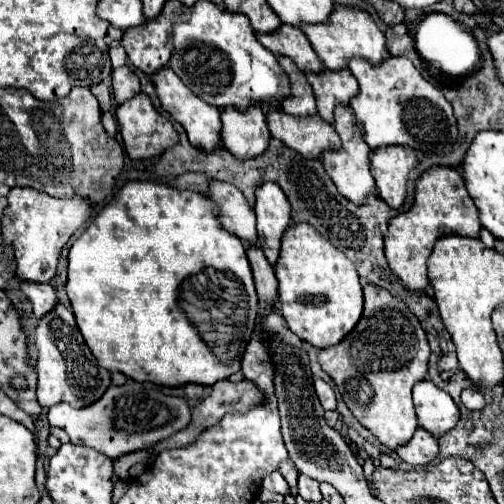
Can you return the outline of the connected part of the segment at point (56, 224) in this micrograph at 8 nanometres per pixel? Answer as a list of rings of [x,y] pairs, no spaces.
[[[12,187],[8,207],[2,215],[4,245],[14,251],[14,273],[20,281],[48,283],[56,275],[62,247],[88,221],[90,203],[86,199],[54,199],[32,187]]]

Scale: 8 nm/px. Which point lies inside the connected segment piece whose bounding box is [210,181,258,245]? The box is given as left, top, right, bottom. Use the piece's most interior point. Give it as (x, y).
(238, 218)

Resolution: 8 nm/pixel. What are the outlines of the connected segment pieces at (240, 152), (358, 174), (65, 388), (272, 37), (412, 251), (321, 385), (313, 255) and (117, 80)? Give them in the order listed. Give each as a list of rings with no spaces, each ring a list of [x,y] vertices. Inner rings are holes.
[[[228,107],[228,111],[220,113],[220,119],[222,143],[234,157],[250,159],[266,151],[270,131],[260,107],[248,107],[248,111],[236,111],[234,107]]]
[[[336,105],[334,127],[336,127],[336,133],[340,135],[340,139],[342,139],[342,147],[338,151],[324,151],[322,153],[324,169],[330,175],[330,179],[334,181],[334,185],[338,187],[338,191],[346,199],[350,199],[356,205],[362,205],[364,197],[374,191],[374,177],[370,175],[370,169],[368,169],[370,147],[362,139],[362,133],[360,133],[360,129],[356,125],[356,117],[354,117],[350,105]]]
[[[56,305],[44,319],[38,321],[34,333],[36,369],[38,369],[38,403],[48,409],[56,403],[70,403],[72,407],[88,407],[104,395],[110,387],[110,373],[98,367],[94,355],[84,343],[82,333],[74,321],[72,311],[64,305]]]
[[[282,23],[276,31],[256,33],[256,37],[274,55],[290,57],[302,71],[322,71],[322,61],[318,59],[310,41],[298,27],[288,27]]]
[[[436,165],[422,173],[414,183],[414,203],[406,213],[400,213],[388,221],[388,233],[384,237],[384,251],[392,273],[400,277],[404,287],[412,291],[424,291],[428,287],[426,261],[432,253],[434,243],[444,235],[466,235],[478,237],[480,221],[478,209],[466,191],[464,179],[454,167]]]
[[[316,379],[314,387],[316,387],[316,395],[318,395],[322,407],[324,409],[336,409],[336,395],[334,395],[332,387],[322,379]]]
[[[292,223],[284,231],[282,251],[274,265],[274,271],[278,277],[278,297],[282,315],[290,331],[296,333],[300,339],[312,343],[318,349],[324,349],[340,343],[340,339],[344,339],[344,335],[348,335],[354,329],[356,321],[362,315],[362,285],[358,281],[354,263],[328,239],[324,239],[310,223]]]
[[[130,67],[112,69],[112,93],[116,103],[124,103],[140,93],[140,81]]]

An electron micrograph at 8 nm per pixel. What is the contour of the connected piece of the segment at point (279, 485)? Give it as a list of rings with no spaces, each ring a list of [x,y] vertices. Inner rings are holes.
[[[274,471],[272,475],[266,475],[266,477],[262,479],[262,487],[264,487],[264,489],[268,489],[268,491],[282,493],[282,495],[288,495],[288,493],[290,493],[286,479],[284,479],[278,471]]]

